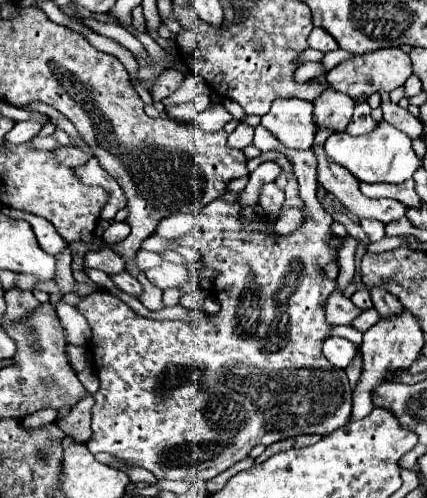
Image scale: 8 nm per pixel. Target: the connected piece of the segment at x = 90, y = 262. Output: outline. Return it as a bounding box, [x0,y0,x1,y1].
[84,246,124,276]

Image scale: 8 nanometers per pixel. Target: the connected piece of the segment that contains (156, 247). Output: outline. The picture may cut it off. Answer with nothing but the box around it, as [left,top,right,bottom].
[142,234,176,252]

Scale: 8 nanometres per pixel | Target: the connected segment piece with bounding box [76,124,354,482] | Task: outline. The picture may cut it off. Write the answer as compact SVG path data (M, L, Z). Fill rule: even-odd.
M262 124L256 126L256 136L254 136L254 146L262 153L270 150L280 150L282 154L288 156L288 160L292 162L294 174L298 180L299 195L304 200L304 222L288 236L276 234L276 232L264 232L266 230L266 220L244 220L242 218L242 208L238 204L228 204L224 200L212 200L206 208L202 208L200 214L196 214L196 224L194 228L176 238L176 242L180 246L194 246L196 250L202 252L202 262L204 268L212 268L216 270L216 278L214 278L214 288L218 290L218 302L220 302L220 312L208 320L208 318L200 318L196 322L182 322L182 320L152 320L152 318L144 318L138 316L128 304L124 304L118 296L100 290L94 292L92 296L82 298L76 304L76 310L88 320L90 328L92 328L92 342L90 342L90 352L92 352L92 360L94 360L94 368L98 368L98 378L100 378L100 390L94 394L94 408L92 408L92 438L86 442L88 450L92 454L96 452L106 452L116 456L118 460L124 462L132 462L134 466L146 468L150 470L158 480L186 480L186 482L194 482L194 480L210 480L214 476L218 476L220 472L224 472L226 468L230 468L232 464L248 458L250 450L258 444L270 446L272 442L284 440L284 438L294 438L298 434L320 434L326 436L326 432L332 432L344 424L350 422L352 418L352 388L348 384L348 376L342 368L332 366L320 352L320 340L324 340L324 336L330 336L330 324L324 318L324 300L328 298L328 294L336 288L336 282L330 280L324 274L324 266L322 264L330 264L338 260L338 252L342 248L340 246L332 246L330 240L336 238L332 234L332 216L324 210L324 206L320 202L316 202L317 193L317 166L316 154L312 150L304 150L304 152L288 152L288 148L282 148L278 144L278 140L272 136L272 132L268 132Z

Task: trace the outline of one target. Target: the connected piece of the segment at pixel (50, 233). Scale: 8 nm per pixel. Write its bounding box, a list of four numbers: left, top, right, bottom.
[2,206,66,256]

